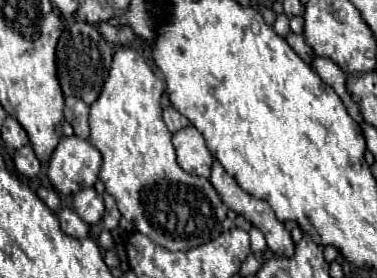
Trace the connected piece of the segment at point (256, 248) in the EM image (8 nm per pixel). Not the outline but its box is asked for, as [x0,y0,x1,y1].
[250,227,266,255]

